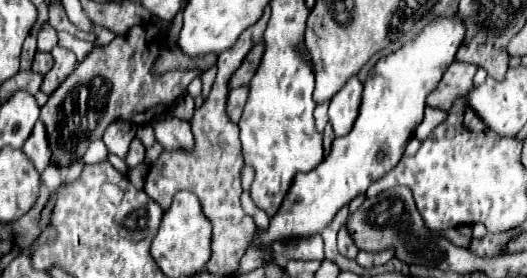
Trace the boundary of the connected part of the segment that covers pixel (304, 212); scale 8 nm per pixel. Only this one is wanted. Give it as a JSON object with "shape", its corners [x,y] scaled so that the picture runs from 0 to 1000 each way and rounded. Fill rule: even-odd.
{"shape":[[[867,58],[825,65],[784,151],[723,209],[704,245],[689,302],[689,360],[670,468],[658,489],[632,504],[624,554],[598,612],[564,626],[533,755],[526,755],[526,770],[510,791],[510,820],[484,827],[476,885],[499,899],[503,942],[518,942],[514,885],[522,871],[552,871],[609,842],[651,741],[658,741],[674,705],[693,698],[704,655],[727,640],[738,612],[746,612],[746,597],[753,597],[769,525],[803,432],[814,331],[829,317],[841,259],[863,216],[863,187],[879,137],[882,101]]]}

